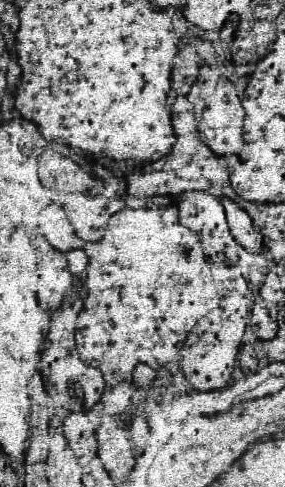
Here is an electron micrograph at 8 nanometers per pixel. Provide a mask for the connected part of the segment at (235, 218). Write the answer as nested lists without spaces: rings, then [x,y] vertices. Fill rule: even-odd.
[[[221,198],[219,200],[221,206],[223,206],[223,212],[225,212],[225,218],[227,218],[227,226],[229,226],[229,232],[233,236],[233,240],[245,248],[247,252],[253,252],[253,247],[256,244],[256,234],[253,227],[253,222],[249,220],[247,212],[241,210],[233,200],[229,198]]]

